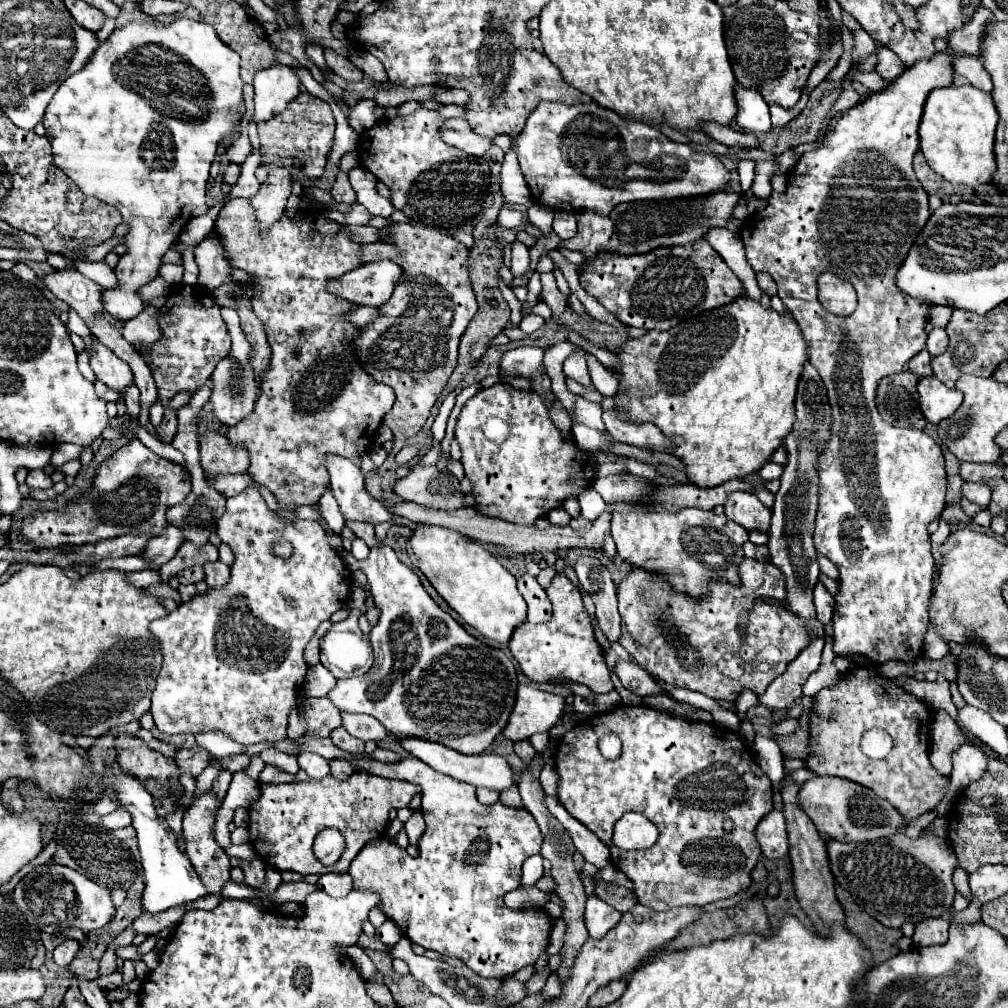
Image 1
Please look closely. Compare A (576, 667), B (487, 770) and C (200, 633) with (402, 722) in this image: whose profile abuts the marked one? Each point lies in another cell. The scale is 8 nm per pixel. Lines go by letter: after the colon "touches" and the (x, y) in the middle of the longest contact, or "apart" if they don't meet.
A: touches (511, 656)
B: touches (442, 744)
C: touches (344, 563)

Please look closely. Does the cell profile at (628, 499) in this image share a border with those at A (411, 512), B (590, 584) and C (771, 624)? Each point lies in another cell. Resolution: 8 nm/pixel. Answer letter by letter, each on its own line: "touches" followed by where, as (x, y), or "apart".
A: touches (611, 516)
B: apart
C: touches (688, 595)

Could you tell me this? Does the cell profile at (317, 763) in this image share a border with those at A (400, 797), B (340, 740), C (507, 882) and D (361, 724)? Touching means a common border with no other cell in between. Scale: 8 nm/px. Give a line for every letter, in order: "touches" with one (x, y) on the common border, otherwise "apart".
A: touches (320, 778)
B: apart
C: touches (315, 753)
D: apart

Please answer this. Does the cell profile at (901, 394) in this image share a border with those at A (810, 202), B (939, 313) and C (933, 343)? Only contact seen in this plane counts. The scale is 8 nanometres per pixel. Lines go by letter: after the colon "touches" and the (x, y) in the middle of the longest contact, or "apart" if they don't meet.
A: touches (879, 412)
B: apart
C: apart

